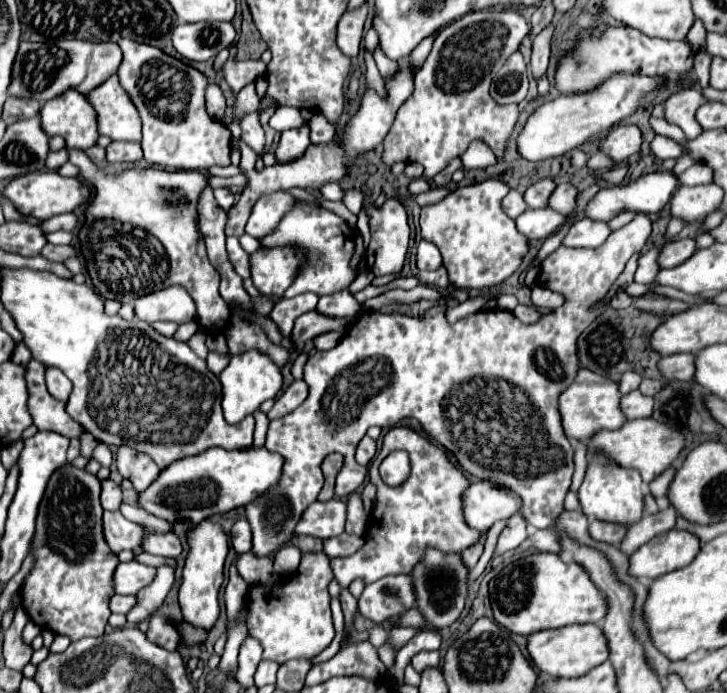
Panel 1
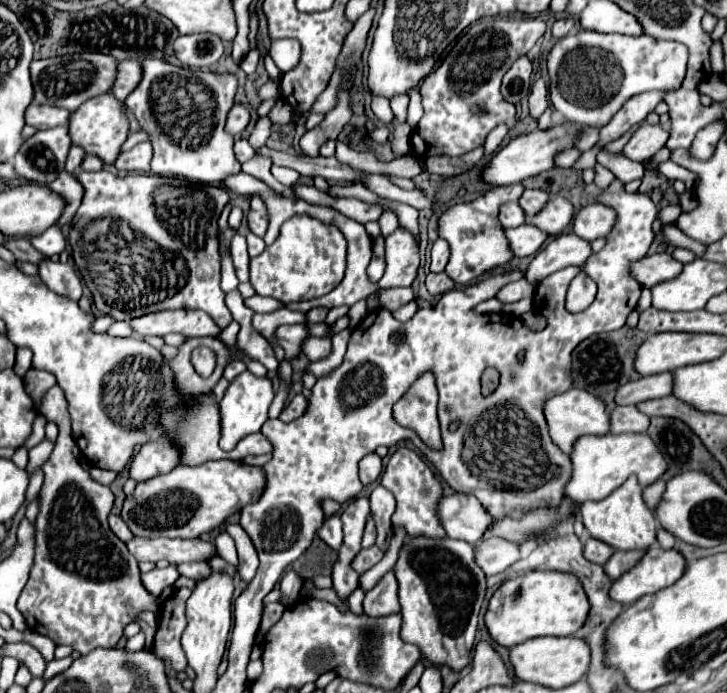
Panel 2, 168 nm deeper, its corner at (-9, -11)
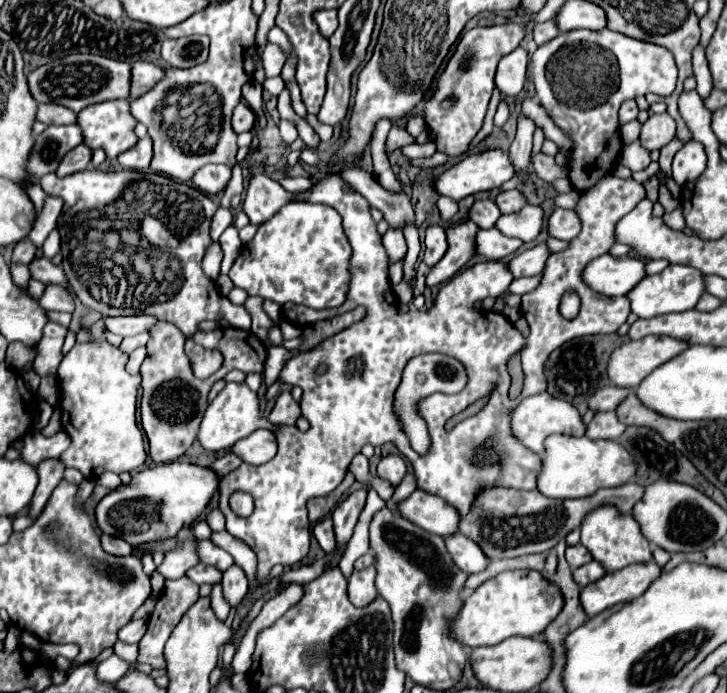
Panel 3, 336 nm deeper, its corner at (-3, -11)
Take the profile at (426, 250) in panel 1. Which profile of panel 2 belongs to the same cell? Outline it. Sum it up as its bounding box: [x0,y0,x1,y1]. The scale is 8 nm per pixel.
[430,237,450,273]

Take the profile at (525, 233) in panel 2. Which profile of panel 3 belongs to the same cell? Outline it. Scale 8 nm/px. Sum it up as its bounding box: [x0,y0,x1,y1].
[476,227,522,261]

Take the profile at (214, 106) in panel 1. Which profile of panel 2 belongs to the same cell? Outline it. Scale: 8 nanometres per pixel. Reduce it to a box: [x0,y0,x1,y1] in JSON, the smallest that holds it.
[226,105,250,135]

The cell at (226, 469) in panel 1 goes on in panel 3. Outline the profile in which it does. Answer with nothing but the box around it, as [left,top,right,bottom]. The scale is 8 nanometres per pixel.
[96,461,220,547]

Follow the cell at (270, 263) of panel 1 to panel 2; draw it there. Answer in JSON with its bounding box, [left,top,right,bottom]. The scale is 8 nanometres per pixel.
[250,215,346,303]

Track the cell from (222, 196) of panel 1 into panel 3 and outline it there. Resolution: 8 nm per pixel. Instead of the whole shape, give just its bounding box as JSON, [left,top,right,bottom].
[210,207,234,241]

